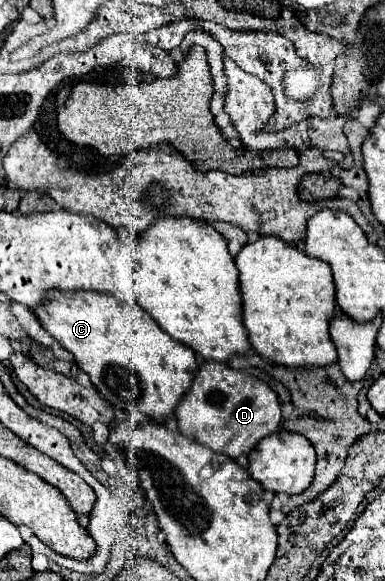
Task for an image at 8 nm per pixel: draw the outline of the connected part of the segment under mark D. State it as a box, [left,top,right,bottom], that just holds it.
[174,361,282,459]

